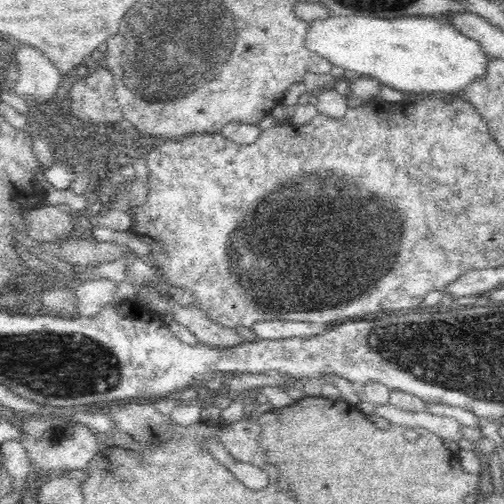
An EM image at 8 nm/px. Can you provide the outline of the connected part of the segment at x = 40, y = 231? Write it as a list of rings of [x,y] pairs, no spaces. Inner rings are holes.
[[[54,205],[26,209],[23,214],[23,223],[27,228],[27,235],[39,242],[61,241],[74,228],[74,218],[66,211]]]

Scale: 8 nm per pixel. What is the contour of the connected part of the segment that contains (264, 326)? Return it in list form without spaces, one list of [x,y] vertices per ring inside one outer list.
[[[261,320],[250,328],[260,339],[278,340],[292,337],[311,337],[323,329],[320,324],[294,320]]]

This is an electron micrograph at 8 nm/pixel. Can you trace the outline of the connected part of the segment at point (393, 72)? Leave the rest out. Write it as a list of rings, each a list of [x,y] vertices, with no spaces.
[[[364,15],[332,16],[309,24],[305,48],[320,54],[334,67],[351,71],[361,78],[366,74],[366,78],[378,79],[380,84],[405,94],[460,96],[466,86],[486,76],[491,62],[480,42],[432,15],[390,20]]]

